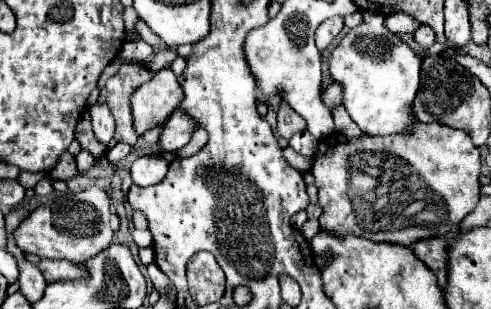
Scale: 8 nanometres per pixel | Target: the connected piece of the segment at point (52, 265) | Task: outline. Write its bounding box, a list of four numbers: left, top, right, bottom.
[26,256,86,282]

